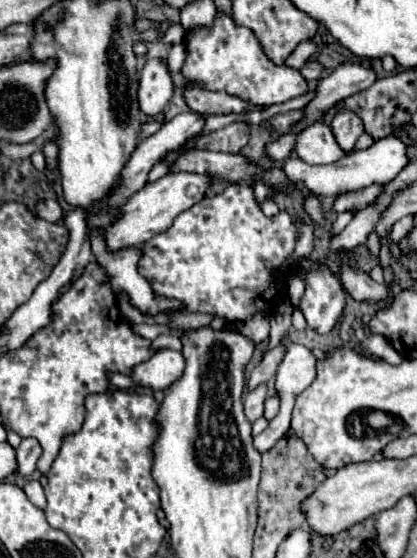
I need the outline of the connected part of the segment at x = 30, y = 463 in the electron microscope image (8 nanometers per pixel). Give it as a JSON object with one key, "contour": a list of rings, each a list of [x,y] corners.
{"contour":[[[24,438],[22,444],[16,448],[18,456],[18,474],[30,476],[36,470],[36,462],[40,458],[40,444],[36,438]]]}

